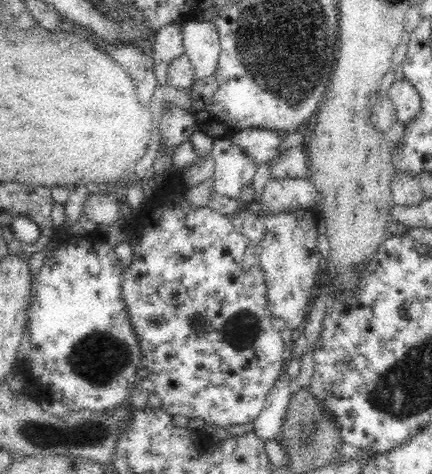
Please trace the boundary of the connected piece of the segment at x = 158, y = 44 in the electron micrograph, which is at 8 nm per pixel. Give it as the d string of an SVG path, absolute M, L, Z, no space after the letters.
M178 20L161 27L153 37L154 76L158 86L165 85L169 63L186 51L181 29L182 22Z

